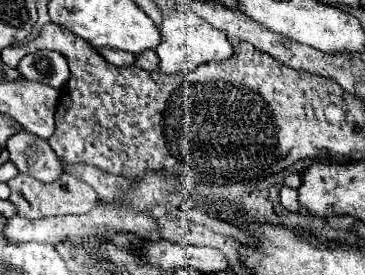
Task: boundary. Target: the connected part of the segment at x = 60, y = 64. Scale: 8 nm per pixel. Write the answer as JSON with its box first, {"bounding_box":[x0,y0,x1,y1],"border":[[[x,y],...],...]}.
{"bounding_box":[17,50,69,88],"border":[[[39,50],[35,54],[27,54],[19,62],[17,72],[21,72],[23,78],[45,82],[53,88],[61,88],[69,80],[69,66],[65,58],[51,50]]]}

